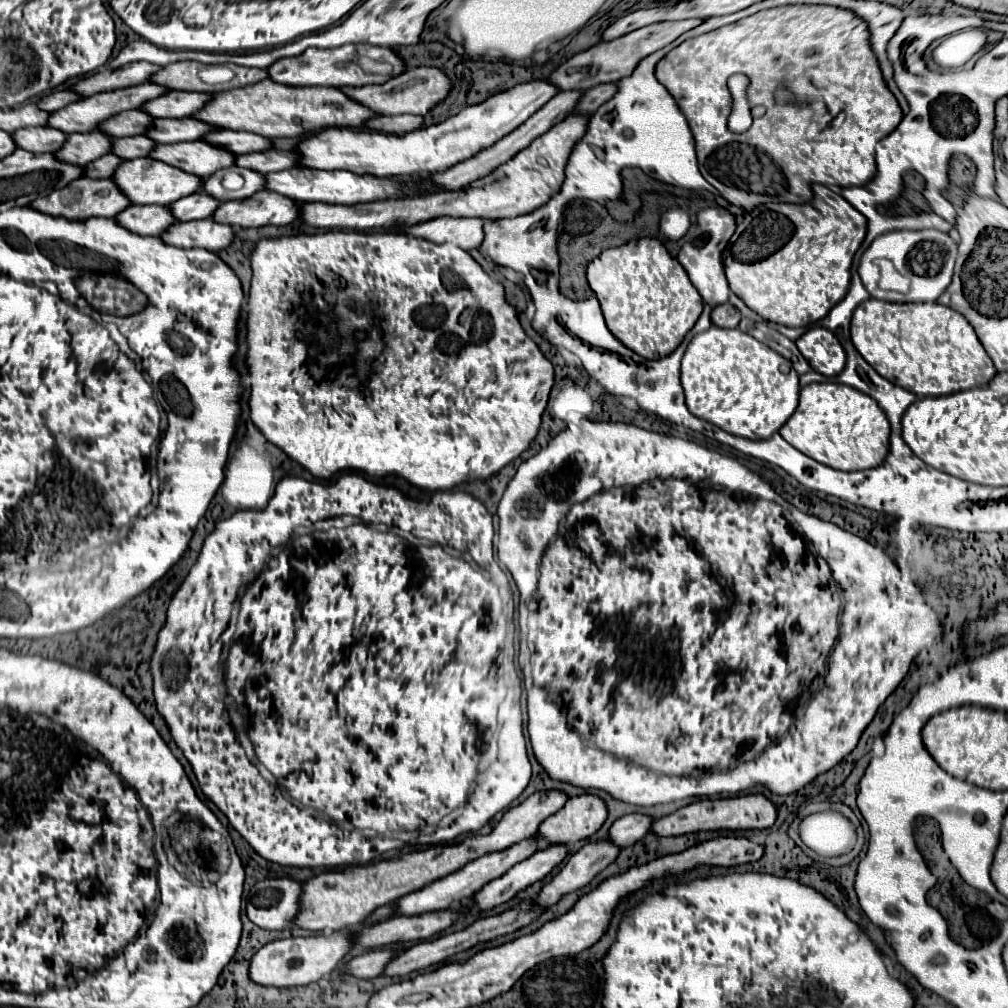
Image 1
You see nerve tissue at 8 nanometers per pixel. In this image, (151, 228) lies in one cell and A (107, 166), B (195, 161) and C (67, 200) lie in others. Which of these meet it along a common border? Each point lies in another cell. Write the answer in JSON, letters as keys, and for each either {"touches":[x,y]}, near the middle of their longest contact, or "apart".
{"A":"apart","B":"apart","C":{"touches":[122,210]}}

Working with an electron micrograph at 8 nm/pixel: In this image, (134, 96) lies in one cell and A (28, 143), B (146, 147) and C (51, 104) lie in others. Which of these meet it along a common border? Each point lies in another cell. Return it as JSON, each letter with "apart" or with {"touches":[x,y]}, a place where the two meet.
{"A":{"touches":[57,129]},"B":"apart","C":{"touches":[66,105]}}

